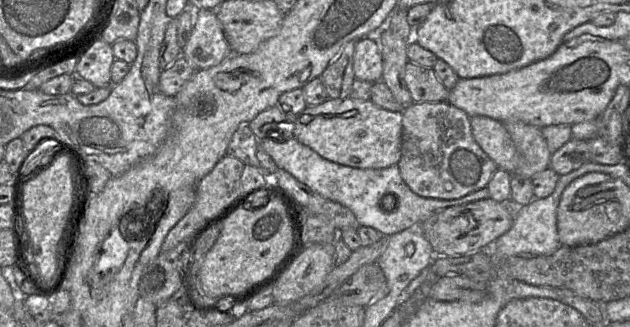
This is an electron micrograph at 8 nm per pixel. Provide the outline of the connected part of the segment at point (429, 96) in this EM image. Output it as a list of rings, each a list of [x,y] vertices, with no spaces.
[[[408,61],[405,66],[405,83],[413,103],[447,102],[450,90],[439,81],[433,68]]]

